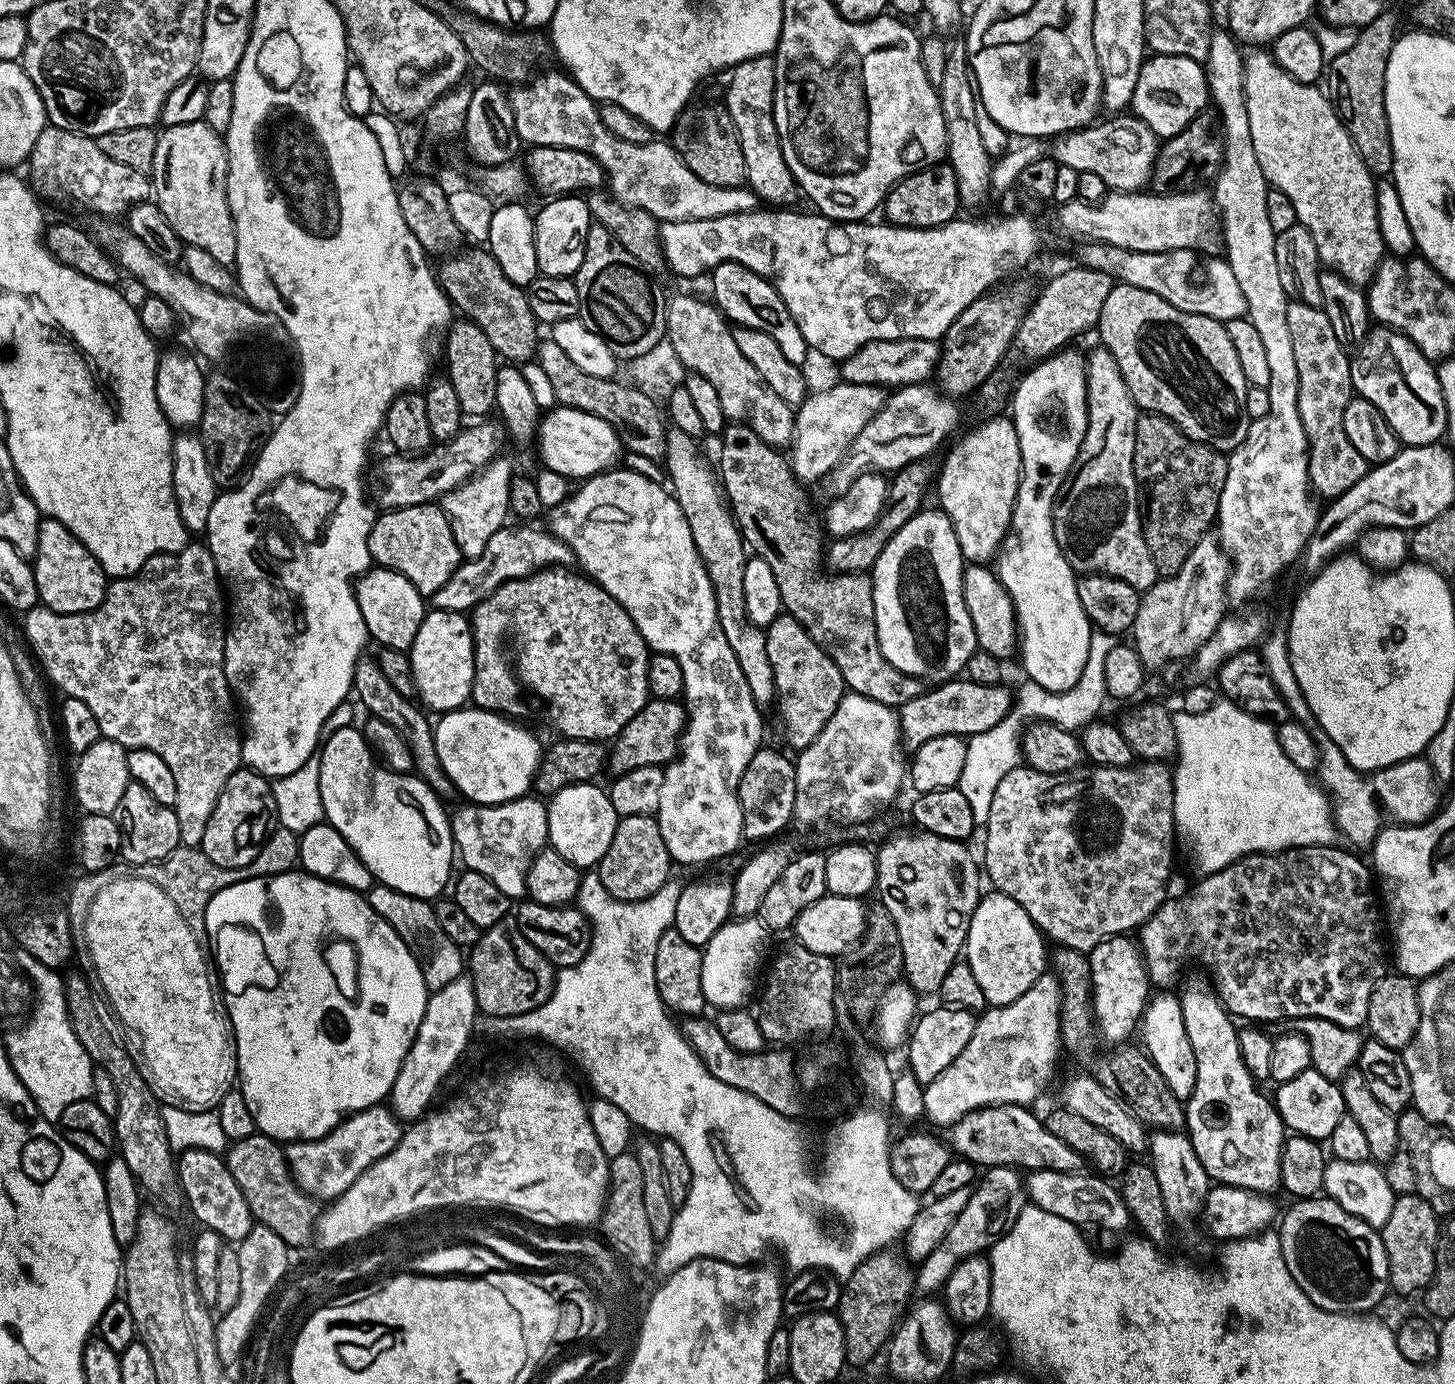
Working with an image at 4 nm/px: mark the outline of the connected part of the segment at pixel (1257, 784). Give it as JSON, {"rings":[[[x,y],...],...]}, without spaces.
{"rings":[[[1223,698],[1217,699],[1216,704],[1210,706],[1210,710],[1198,714],[1186,714],[1177,711],[1173,715],[1172,721],[1176,731],[1176,751],[1178,753],[1178,759],[1175,761],[1175,764],[1177,764],[1176,768],[1174,764],[1174,775],[1172,777],[1172,818],[1179,839],[1180,836],[1184,839],[1184,844],[1188,847],[1193,862],[1196,863],[1197,873],[1217,872],[1233,864],[1235,860],[1240,860],[1244,856],[1254,856],[1261,852],[1282,852],[1285,848],[1305,848],[1315,844],[1332,846],[1337,843],[1336,821],[1332,815],[1328,793],[1320,787],[1319,783],[1314,782],[1309,773],[1298,770],[1298,766],[1294,766],[1294,762],[1290,762],[1290,758],[1286,758],[1286,754],[1282,754],[1282,746],[1278,746],[1276,729],[1269,721],[1251,716],[1237,704],[1232,704]]]}

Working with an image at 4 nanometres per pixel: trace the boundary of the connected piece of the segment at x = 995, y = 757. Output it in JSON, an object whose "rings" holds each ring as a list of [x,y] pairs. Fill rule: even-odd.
{"rings":[[[1093,631],[1085,669],[1082,670],[1081,677],[1070,690],[1052,692],[1046,690],[1045,687],[1039,687],[1030,679],[1025,679],[1013,693],[1012,708],[1006,718],[998,722],[998,725],[992,726],[990,730],[984,730],[967,739],[966,761],[957,787],[965,795],[978,826],[988,823],[990,807],[998,783],[1002,782],[1010,770],[1021,765],[1023,733],[1027,725],[1043,722],[1076,732],[1099,717],[1101,713],[1099,711],[1108,698],[1104,682],[1104,663],[1106,656],[1117,643],[1117,637],[1105,632]]]}

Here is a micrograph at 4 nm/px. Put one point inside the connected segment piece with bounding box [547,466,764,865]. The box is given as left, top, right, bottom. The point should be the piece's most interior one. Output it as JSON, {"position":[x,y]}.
{"position":[629,534]}

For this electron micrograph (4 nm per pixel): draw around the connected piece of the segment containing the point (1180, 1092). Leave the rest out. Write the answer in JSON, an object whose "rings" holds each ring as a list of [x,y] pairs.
{"rings":[[[1168,990],[1156,995],[1149,999],[1148,1005],[1144,1007],[1144,1014],[1140,1018],[1138,1037],[1140,1036],[1141,1042],[1139,1043],[1146,1055],[1152,1059],[1152,1064],[1162,1074],[1166,1086],[1170,1086],[1172,1093],[1182,1102],[1186,1102],[1191,1098],[1194,1090],[1196,1063],[1194,1050],[1190,1046],[1190,1038],[1186,1038],[1186,1024],[1182,1018],[1180,998],[1179,995]]]}

